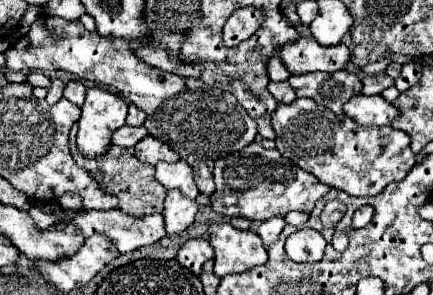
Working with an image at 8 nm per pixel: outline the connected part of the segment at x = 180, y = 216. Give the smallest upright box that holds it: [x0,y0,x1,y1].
[163,190,197,234]

